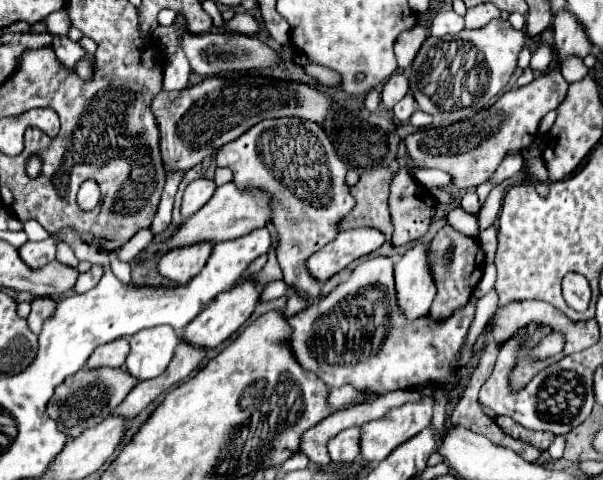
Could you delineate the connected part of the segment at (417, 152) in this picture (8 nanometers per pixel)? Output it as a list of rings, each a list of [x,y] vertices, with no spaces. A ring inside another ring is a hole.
[[[559,69],[543,73],[543,77],[533,79],[525,87],[507,91],[497,103],[479,111],[475,117],[457,121],[449,127],[417,131],[405,139],[407,151],[413,157],[415,165],[421,169],[441,169],[449,173],[459,189],[477,187],[493,177],[501,161],[517,151],[529,149],[533,145],[535,133],[539,133],[541,119],[561,105],[567,95],[567,81]]]

